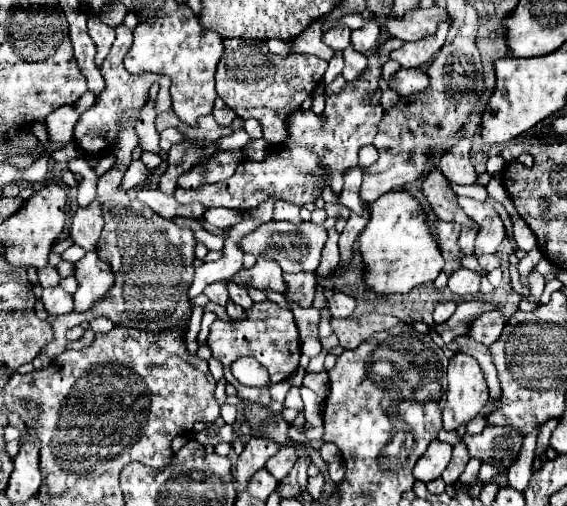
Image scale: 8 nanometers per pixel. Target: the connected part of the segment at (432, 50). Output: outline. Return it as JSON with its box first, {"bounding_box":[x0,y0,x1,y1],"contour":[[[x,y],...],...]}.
{"bounding_box":[391,23,449,69],"contour":[[[441,23],[439,31],[433,37],[425,37],[425,39],[419,39],[419,41],[405,43],[401,49],[391,51],[391,59],[397,61],[403,69],[421,67],[423,63],[429,63],[435,57],[435,53],[443,47],[447,31],[449,31],[449,25]]]}

